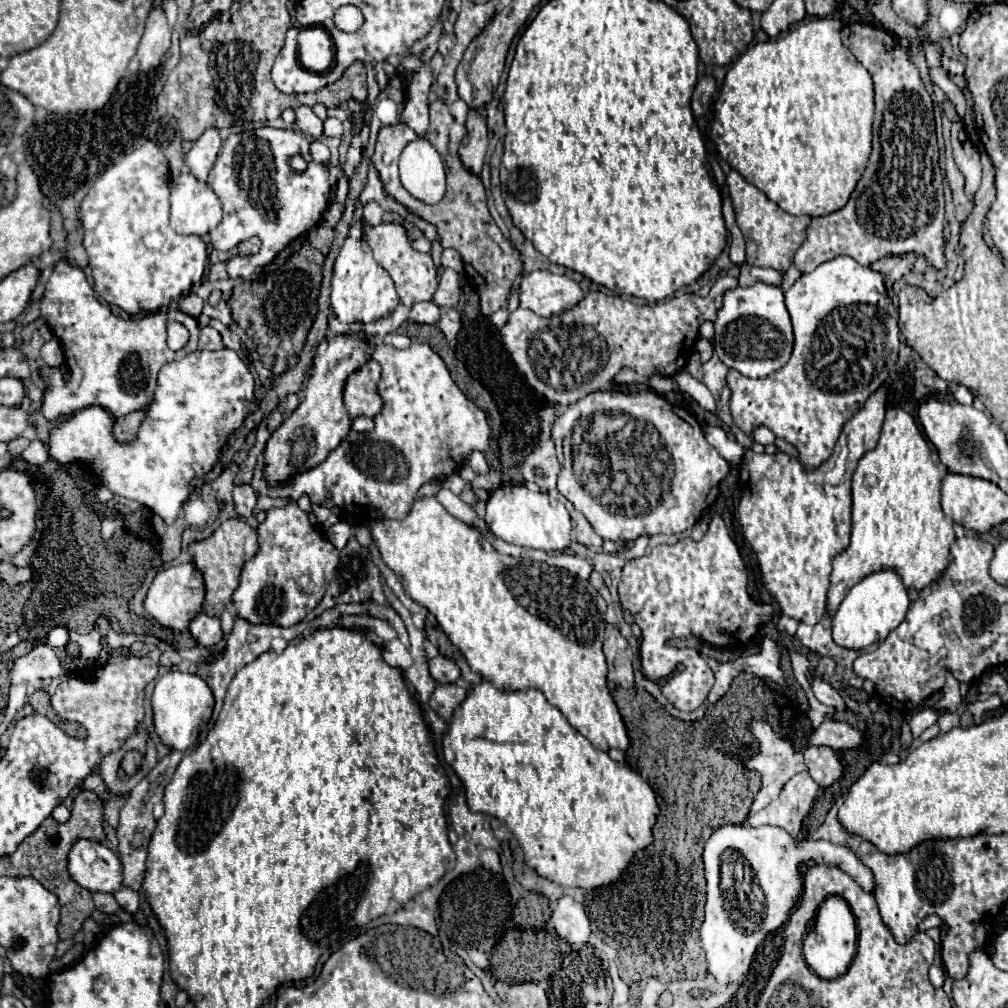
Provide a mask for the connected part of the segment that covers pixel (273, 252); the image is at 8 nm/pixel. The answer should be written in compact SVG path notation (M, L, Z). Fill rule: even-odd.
M257 128L229 136L221 146L217 164L213 166L207 184L223 204L223 220L211 234L213 248L229 252L253 236L261 240L257 254L233 256L225 262L229 278L243 280L249 278L255 268L267 266L289 246L289 242L319 224L331 200L327 168L309 158L309 140L295 130ZM295 154L301 154L307 160L307 170L291 170L289 160Z

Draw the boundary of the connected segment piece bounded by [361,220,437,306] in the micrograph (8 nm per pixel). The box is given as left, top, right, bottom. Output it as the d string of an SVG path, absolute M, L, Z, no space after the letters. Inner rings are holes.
M361 220L363 226L363 240L371 246L373 256L381 268L389 272L395 282L397 294L405 306L413 306L423 300L431 300L437 288L437 268L429 254L417 252L411 248L411 240L407 236L407 228L395 222L381 222L377 226L369 226Z

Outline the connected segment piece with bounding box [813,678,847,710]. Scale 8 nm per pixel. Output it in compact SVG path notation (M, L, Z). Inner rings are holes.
M813 678L813 692L815 692L815 696L817 696L817 700L819 700L821 704L831 706L831 708L835 708L835 710L847 710L847 704L845 704L845 700L841 698L841 694L839 694L837 690L833 690L827 682Z

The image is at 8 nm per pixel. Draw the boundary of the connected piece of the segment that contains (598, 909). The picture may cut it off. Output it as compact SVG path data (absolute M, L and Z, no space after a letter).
M759 680L759 684L755 684L755 682L747 682L747 684L745 684L745 682L743 682L743 684L739 684L739 686L731 686L729 692L727 692L715 706L711 706L711 708L707 710L707 716L701 718L701 720L697 720L697 722L683 722L683 720L679 720L679 718L673 718L663 706L659 706L659 702L657 702L647 690L641 690L641 688L629 688L629 690L617 688L617 690L613 692L615 702L617 702L617 706L619 706L619 712L621 712L621 716L623 716L623 722L625 722L625 726L627 726L629 738L631 738L631 746L629 746L629 750L627 750L627 760L629 760L629 756L631 756L631 762L633 762L633 758L635 758L637 766L643 766L643 768L639 768L639 770L643 770L643 774L645 774L645 770L647 770L647 774L649 774L649 770L657 770L657 772L653 772L653 774L657 774L657 798L659 798L659 802L661 802L661 816L659 816L659 820L657 820L657 824L655 824L655 828L653 828L653 838L655 838L653 844L635 856L631 868L627 870L627 874L623 874L623 878L621 878L619 882L611 884L611 886L607 886L607 888L599 888L599 890L595 890L595 892L589 892L589 894L585 896L585 908L587 908L589 920L591 920L591 932L593 932L588 943L590 946L593 946L593 940L596 940L596 936L599 936L599 938L603 940L603 945L609 944L611 948L617 950L617 954L619 954L619 956L617 956L619 976L623 978L623 982L629 984L629 986L631 986L633 982L639 982L639 980L645 980L645 978L651 978L651 976L653 976L653 978L659 978L661 982L665 982L665 980L671 982L671 980L681 980L681 978L693 978L693 976L695 976L695 980L699 980L699 978L705 978L705 976L707 976L705 952L703 952L703 946L701 946L701 940L699 940L699 928L701 928L701 922L703 922L703 906L705 906L705 870L703 870L703 858L701 858L701 854L703 854L703 844L709 840L709 836L711 836L719 826L723 826L723 824L743 824L743 822L747 820L749 808L751 808L751 804L753 804L753 800L755 800L755 796L757 796L757 792L759 792L759 772L749 770L749 768L745 766L745 762L747 762L751 756L755 756L755 752L759 752L759 744L755 744L755 736L751 736L751 730L749 730L749 722L753 722L753 720L763 720L763 716L759 716L759 714L763 714L763 708L765 708L765 704L763 704L763 700L761 700L761 696L765 696L765 694L759 694L759 688L763 690L765 686L763 686L761 680Z

